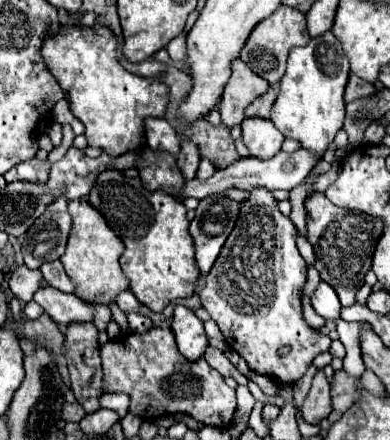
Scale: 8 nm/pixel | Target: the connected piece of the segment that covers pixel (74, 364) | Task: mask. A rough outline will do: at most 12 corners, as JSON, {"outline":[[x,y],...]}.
{"outline":[[66,327],[62,351],[72,391],[98,411],[102,365],[96,327]]}

